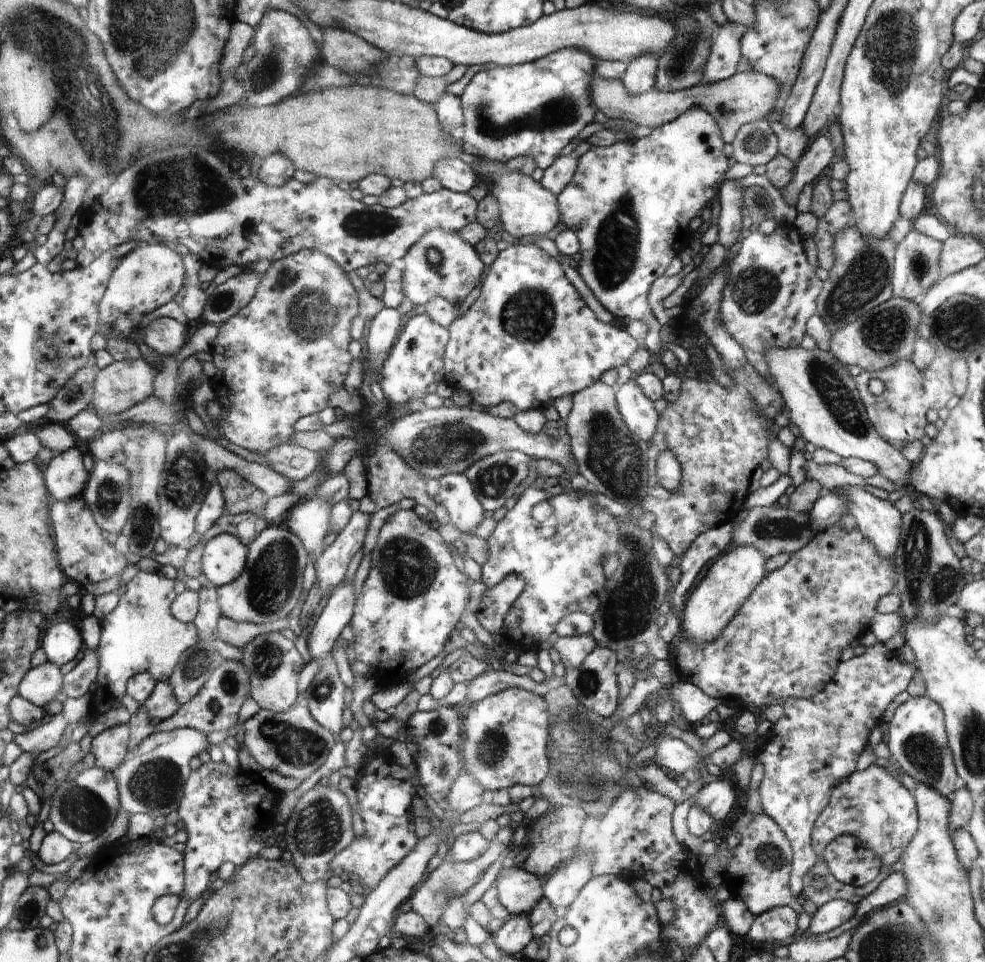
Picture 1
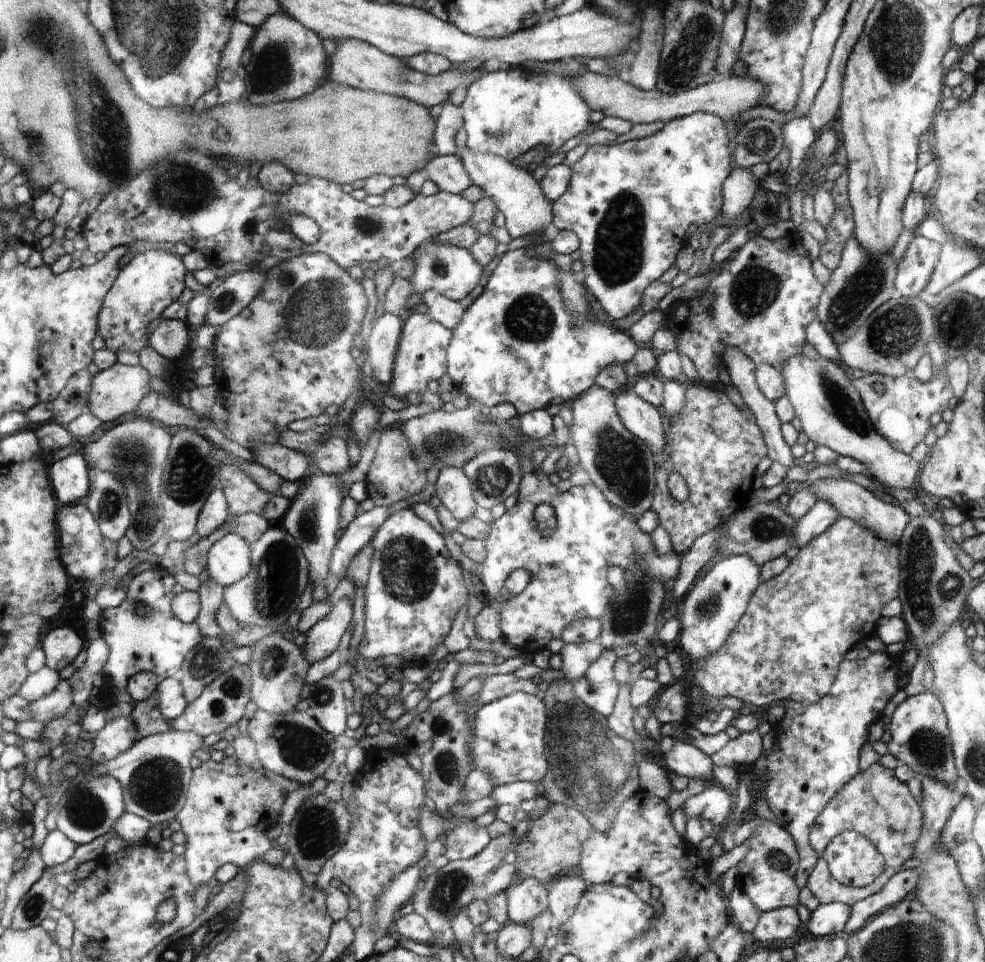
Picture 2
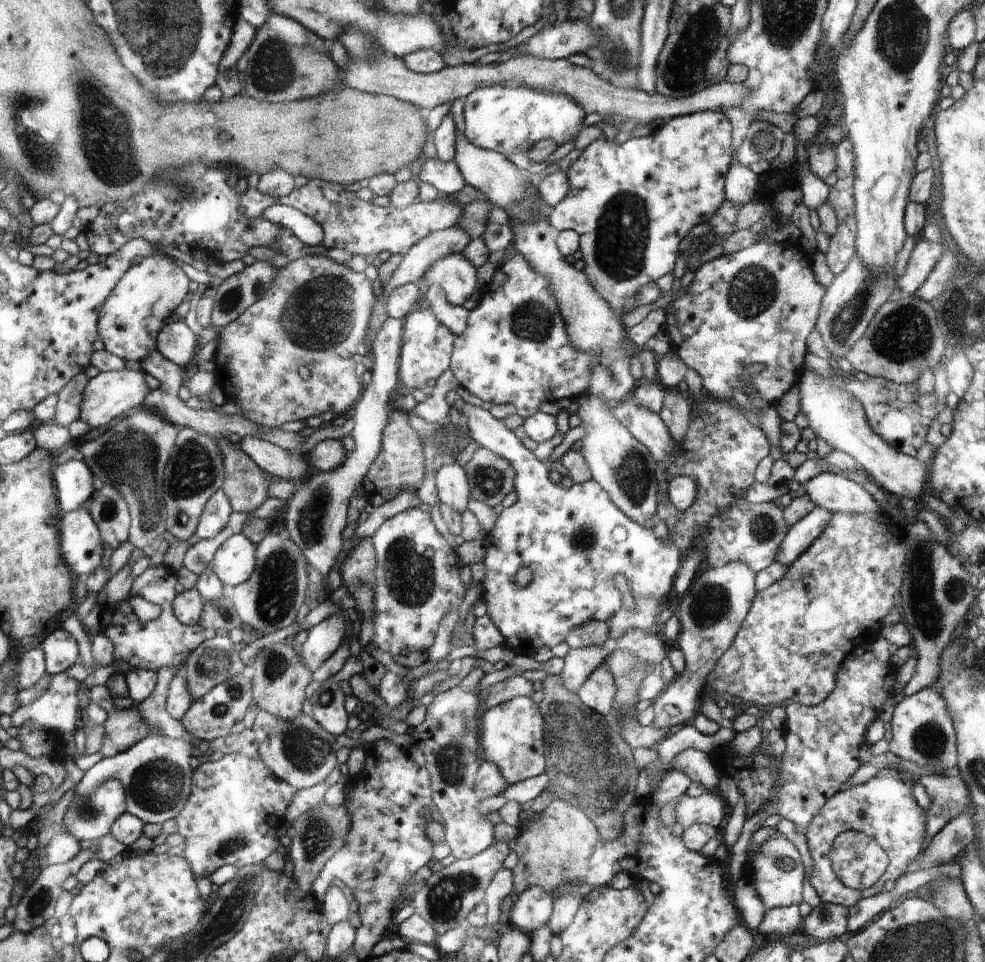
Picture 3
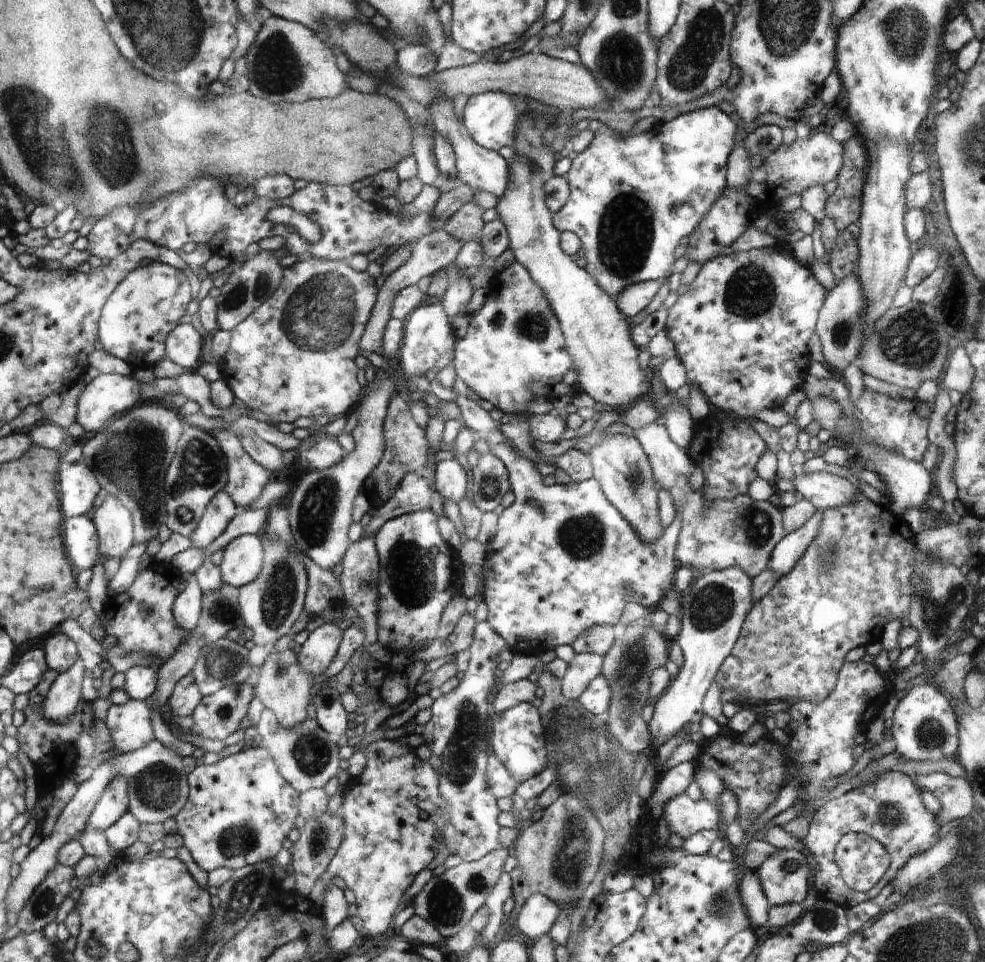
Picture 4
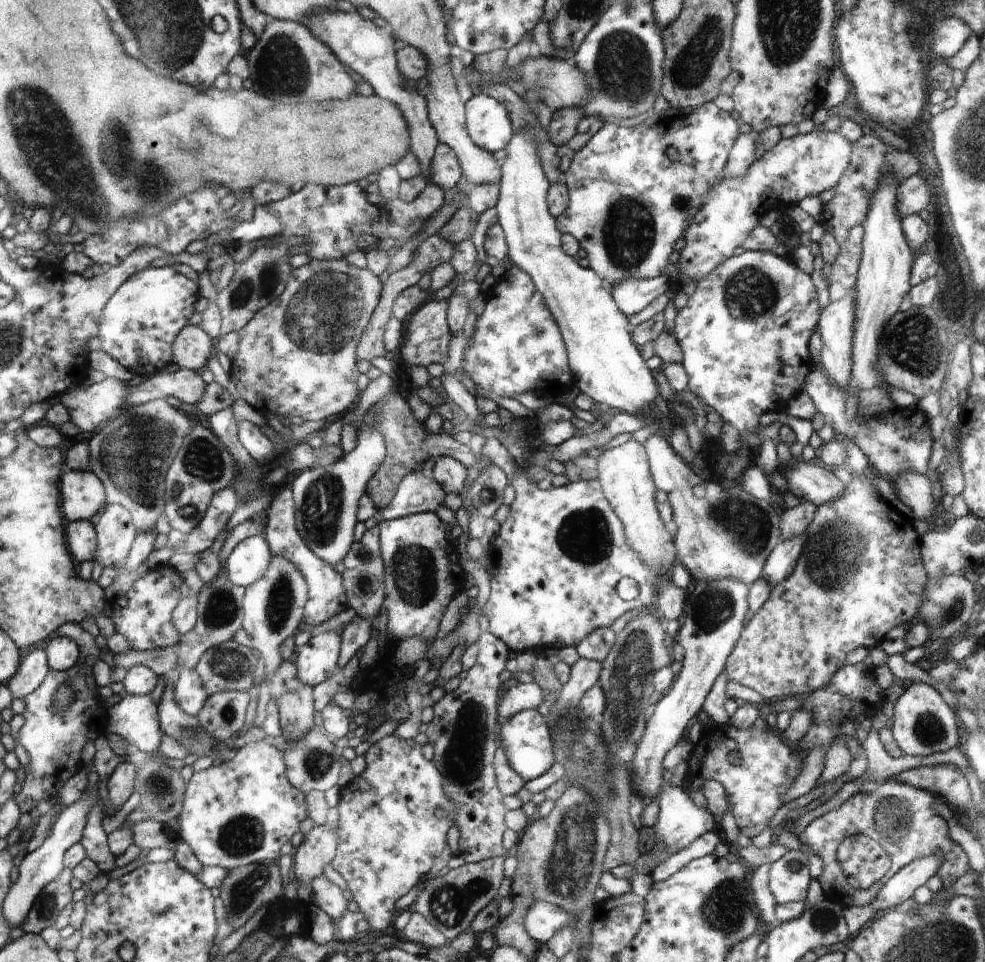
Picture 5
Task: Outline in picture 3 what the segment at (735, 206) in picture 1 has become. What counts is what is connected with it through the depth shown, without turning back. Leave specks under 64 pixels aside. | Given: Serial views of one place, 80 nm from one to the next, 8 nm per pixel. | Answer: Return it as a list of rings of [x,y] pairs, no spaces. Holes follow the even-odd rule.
[[[734,161],[724,178],[725,200],[738,206],[754,200],[759,188],[759,178],[749,167]]]

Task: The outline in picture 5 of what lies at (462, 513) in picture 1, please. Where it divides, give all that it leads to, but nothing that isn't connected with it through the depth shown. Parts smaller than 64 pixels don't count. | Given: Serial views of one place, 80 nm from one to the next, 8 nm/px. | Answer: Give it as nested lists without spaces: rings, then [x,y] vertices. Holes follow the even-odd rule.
[[[440,456],[436,459],[431,475],[446,494],[460,495],[466,489],[464,482],[468,476],[467,468],[454,456]]]

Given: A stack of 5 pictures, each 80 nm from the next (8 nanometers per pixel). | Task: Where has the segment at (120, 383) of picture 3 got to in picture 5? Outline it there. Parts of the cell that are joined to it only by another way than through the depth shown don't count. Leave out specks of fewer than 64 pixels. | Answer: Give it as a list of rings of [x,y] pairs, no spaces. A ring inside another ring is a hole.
[[[106,377],[102,382],[88,386],[88,392],[86,388],[68,390],[62,396],[62,404],[70,410],[72,422],[82,432],[94,432],[118,406],[122,406],[122,394],[124,386],[118,380]]]

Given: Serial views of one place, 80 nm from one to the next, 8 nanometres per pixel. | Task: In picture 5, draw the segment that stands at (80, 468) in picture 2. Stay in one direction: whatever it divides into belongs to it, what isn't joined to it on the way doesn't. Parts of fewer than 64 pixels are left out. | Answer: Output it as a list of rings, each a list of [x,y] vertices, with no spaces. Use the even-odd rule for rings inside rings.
[[[66,472],[66,478],[62,478],[62,510],[66,510],[66,518],[70,522],[74,520],[88,520],[92,518],[100,508],[104,506],[104,486],[92,472]]]

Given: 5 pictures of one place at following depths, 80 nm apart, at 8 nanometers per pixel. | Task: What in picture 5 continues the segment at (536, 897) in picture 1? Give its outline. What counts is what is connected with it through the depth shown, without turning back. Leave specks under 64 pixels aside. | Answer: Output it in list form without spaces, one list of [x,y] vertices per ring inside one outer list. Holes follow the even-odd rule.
[[[544,901],[535,902],[526,915],[525,927],[543,945],[556,934],[570,928],[570,917],[563,908]]]

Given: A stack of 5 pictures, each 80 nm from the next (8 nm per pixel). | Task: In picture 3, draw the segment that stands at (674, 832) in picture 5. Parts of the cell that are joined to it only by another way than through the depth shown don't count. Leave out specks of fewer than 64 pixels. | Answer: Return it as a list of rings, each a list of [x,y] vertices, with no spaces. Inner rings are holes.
[[[718,790],[705,791],[696,798],[685,793],[674,806],[674,818],[678,824],[682,824],[683,830],[694,824],[706,824],[718,829],[728,812],[726,800]]]

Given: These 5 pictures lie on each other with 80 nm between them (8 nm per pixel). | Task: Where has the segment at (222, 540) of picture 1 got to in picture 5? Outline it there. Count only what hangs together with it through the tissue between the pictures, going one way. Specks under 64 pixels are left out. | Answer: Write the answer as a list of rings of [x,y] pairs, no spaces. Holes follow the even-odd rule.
[[[253,536],[240,541],[223,564],[229,579],[235,585],[246,588],[265,576],[272,560],[264,537]]]

